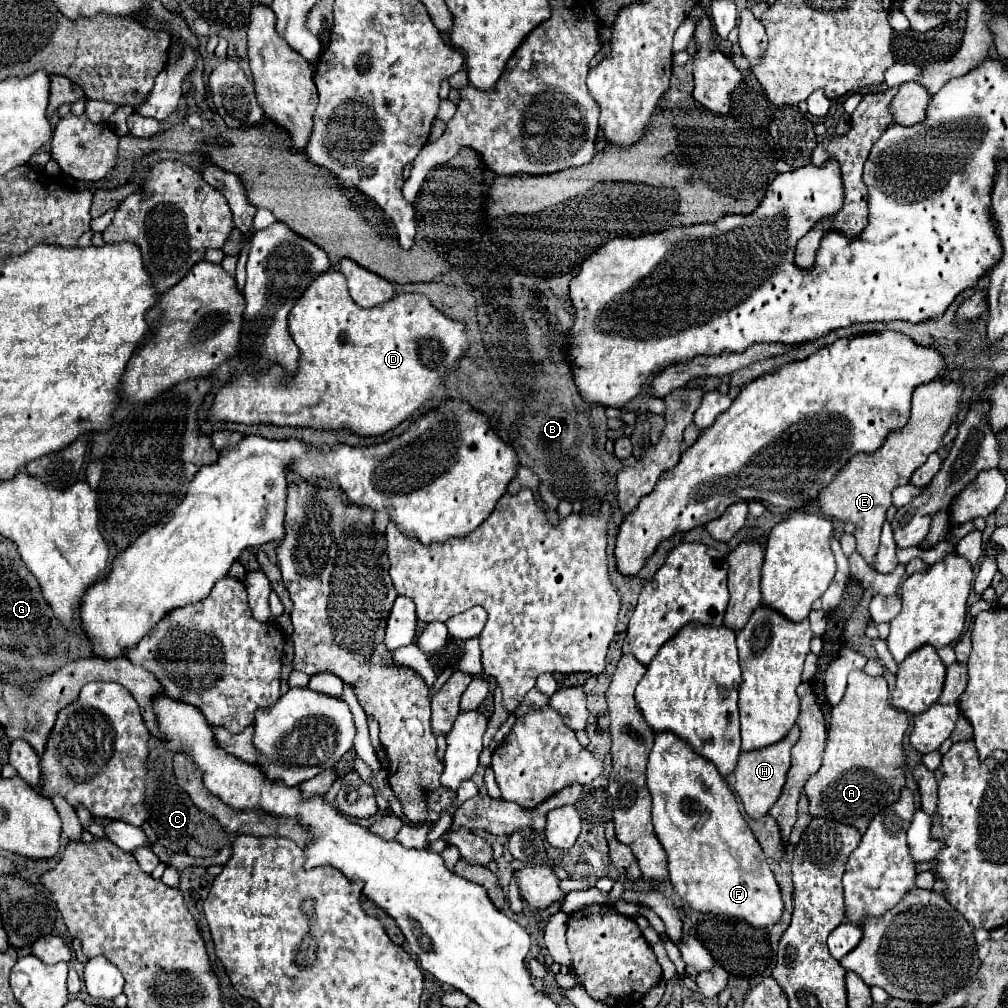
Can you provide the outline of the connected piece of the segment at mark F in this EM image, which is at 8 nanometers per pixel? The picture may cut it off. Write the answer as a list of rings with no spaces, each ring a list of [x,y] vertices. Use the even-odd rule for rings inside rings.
[[[659,733],[655,735],[655,745],[649,753],[647,787],[653,797],[653,827],[669,861],[669,879],[691,911],[743,919],[757,929],[775,927],[783,917],[779,885],[767,865],[761,845],[739,811],[735,795],[717,769],[707,759],[693,753],[677,735]]]

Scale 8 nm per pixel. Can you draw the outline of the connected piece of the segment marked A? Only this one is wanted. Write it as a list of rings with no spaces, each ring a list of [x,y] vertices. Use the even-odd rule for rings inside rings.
[[[853,671],[843,701],[831,711],[823,765],[805,783],[809,813],[857,827],[859,833],[863,833],[871,819],[885,805],[895,803],[907,785],[903,749],[907,727],[907,713],[889,703],[887,681],[883,677],[869,677],[863,671]]]

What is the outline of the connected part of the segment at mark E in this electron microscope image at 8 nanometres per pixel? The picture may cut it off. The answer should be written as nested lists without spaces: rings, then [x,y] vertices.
[[[937,377],[931,383],[919,385],[913,391],[911,417],[907,425],[891,431],[885,437],[883,447],[879,447],[875,453],[853,455],[845,463],[845,467],[835,475],[833,483],[823,487],[821,493],[817,495],[815,503],[825,515],[829,515],[831,519],[855,523],[857,553],[863,555],[863,559],[869,565],[879,547],[879,535],[885,523],[885,513],[891,507],[893,489],[907,485],[913,471],[919,469],[931,453],[941,449],[945,433],[949,431],[951,423],[957,419],[961,397],[963,397],[963,381],[951,381],[945,377]]]

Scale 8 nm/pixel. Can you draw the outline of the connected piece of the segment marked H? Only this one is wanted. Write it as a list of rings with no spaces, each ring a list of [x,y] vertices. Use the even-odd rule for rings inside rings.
[[[795,725],[789,735],[785,739],[781,739],[781,743],[775,743],[773,747],[763,747],[761,751],[745,751],[739,755],[739,763],[735,769],[735,791],[743,801],[745,813],[751,819],[761,819],[769,813],[769,809],[773,807],[773,803],[779,799],[781,789],[785,785],[785,777],[791,765],[791,747],[795,745],[795,741],[799,739],[799,727]]]

